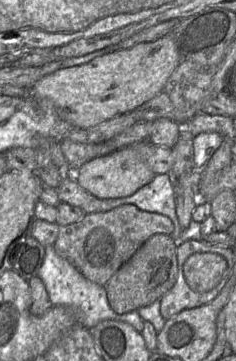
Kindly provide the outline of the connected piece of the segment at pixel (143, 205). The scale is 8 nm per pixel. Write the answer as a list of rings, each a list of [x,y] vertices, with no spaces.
[[[167,174],[156,175],[150,183],[130,196],[102,200],[101,212],[130,204],[142,211],[167,216],[174,225],[174,231],[170,236],[177,243],[177,246],[181,244],[179,243],[181,227],[176,214],[174,189]]]

